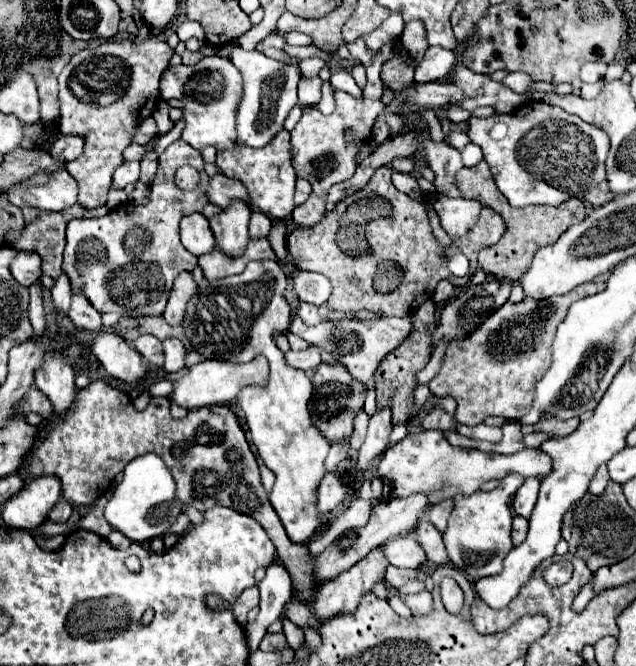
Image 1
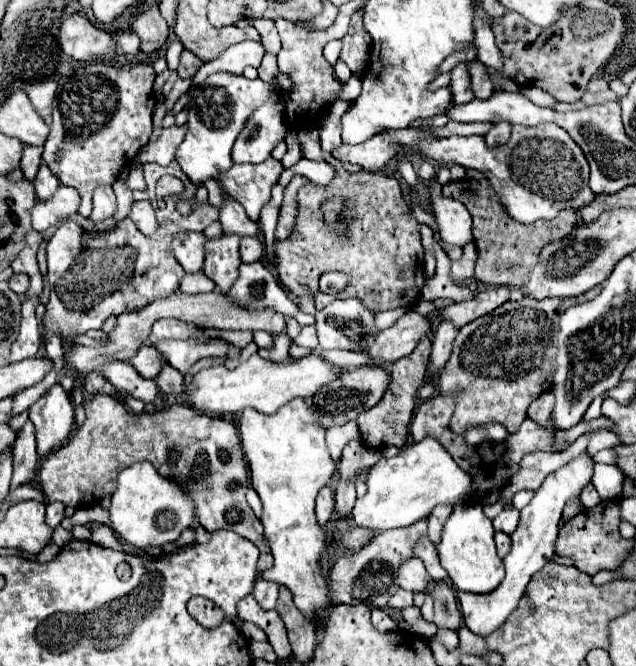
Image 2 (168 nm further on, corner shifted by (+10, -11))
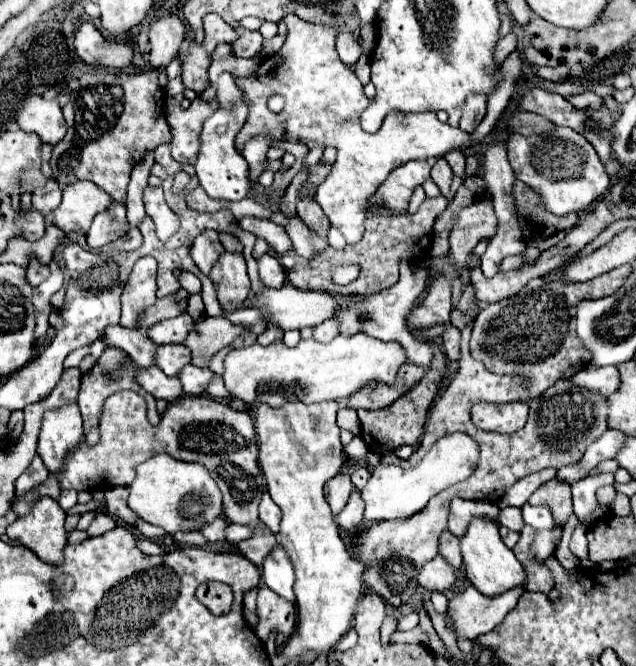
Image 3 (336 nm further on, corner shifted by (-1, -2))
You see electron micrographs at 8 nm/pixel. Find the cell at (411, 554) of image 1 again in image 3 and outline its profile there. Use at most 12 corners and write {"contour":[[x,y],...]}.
{"contour":[[442,556],[422,566],[418,582],[444,592],[456,582],[456,570]]}

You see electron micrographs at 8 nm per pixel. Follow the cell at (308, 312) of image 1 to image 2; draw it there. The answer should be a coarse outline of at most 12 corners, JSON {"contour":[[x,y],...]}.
{"contour":[[303,327],[295,345],[315,349],[315,327]]}

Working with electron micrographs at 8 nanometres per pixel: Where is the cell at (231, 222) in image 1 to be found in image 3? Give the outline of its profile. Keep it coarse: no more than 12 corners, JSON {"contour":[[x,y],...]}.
{"contour":[[224,252],[210,272],[218,302],[238,310],[250,294],[242,254]]}

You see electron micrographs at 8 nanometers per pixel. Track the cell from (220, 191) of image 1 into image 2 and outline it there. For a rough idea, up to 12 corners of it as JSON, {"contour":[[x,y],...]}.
{"contour":[[225,197],[219,207],[223,233],[253,237],[259,225],[241,203]]}

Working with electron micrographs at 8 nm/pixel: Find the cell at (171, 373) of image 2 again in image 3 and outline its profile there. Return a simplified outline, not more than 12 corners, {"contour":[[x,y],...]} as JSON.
{"contour":[[188,364],[180,372],[184,392],[200,396],[216,374]]}

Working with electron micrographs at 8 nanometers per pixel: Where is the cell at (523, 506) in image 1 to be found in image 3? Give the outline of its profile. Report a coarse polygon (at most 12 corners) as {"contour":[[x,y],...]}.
{"contour":[[520,508],[500,510],[498,522],[520,532],[524,526]]}

